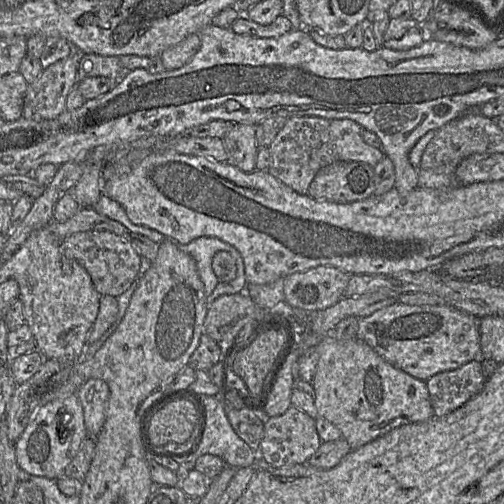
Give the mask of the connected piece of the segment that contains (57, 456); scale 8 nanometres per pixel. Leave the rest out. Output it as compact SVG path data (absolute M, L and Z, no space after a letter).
M77 394L59 397L37 410L15 442L17 464L28 474L58 479L86 437L83 410Z

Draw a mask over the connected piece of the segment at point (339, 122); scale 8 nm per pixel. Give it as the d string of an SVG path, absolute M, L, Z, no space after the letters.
M316 116L288 118L269 146L271 165L268 172L276 179L305 195L317 172L334 162L357 161L375 167L383 159L384 152L364 142L362 127L351 119L326 119Z

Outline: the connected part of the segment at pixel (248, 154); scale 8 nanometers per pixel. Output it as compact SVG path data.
M235 123L222 139L228 154L228 163L243 172L256 170L256 156L259 147L255 130L255 125Z

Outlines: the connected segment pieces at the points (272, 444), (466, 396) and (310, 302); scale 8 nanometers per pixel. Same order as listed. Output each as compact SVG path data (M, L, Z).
M291 406L284 414L270 417L264 424L264 435L260 443L259 458L275 469L307 463L321 446L315 419L300 409Z
M470 361L426 381L434 417L443 417L457 410L482 390L486 378L481 362Z
M317 266L284 278L284 302L307 312L324 310L344 297L351 275L332 266Z

